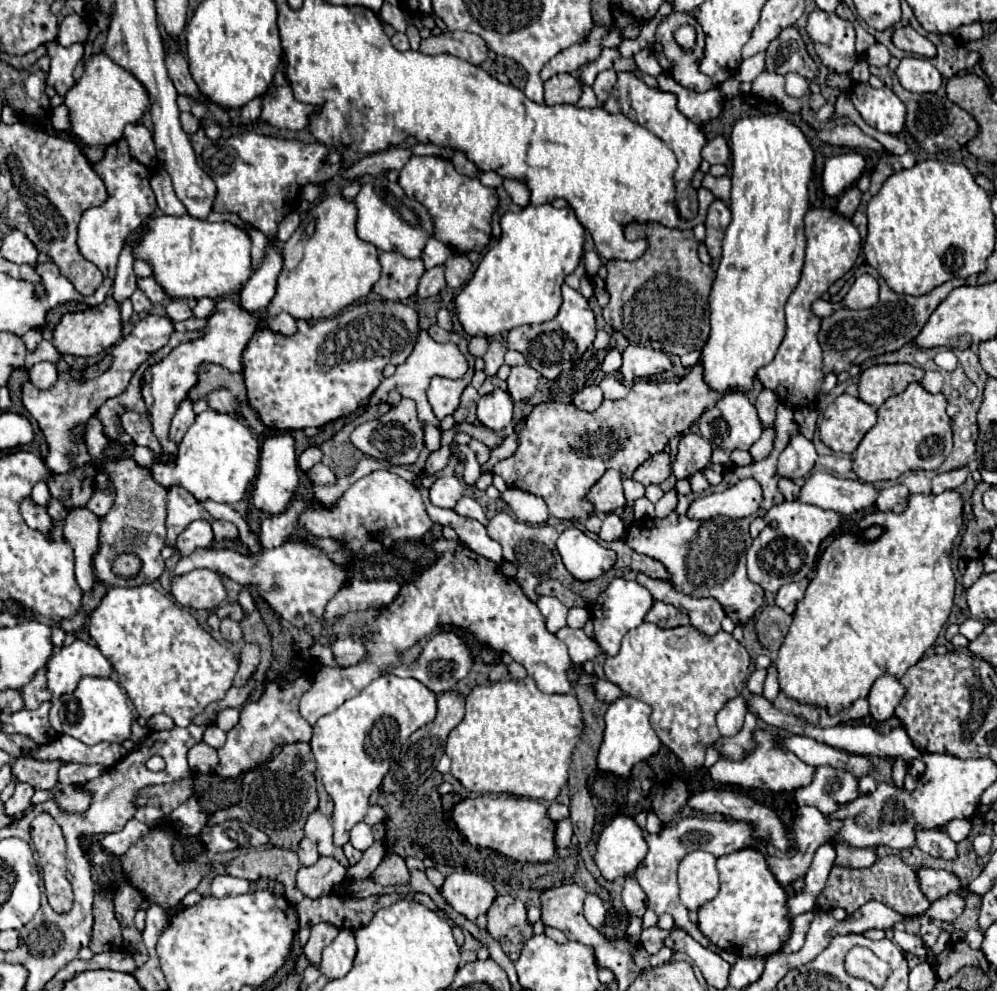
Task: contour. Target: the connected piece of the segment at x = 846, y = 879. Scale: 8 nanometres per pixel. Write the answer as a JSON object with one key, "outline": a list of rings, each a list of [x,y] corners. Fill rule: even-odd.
{"outline":[[[888,855],[876,860],[870,868],[864,868],[864,870],[852,870],[852,868],[834,864],[830,870],[830,876],[826,880],[826,888],[816,898],[816,908],[826,910],[826,912],[834,910],[834,908],[844,908],[846,914],[850,916],[868,900],[878,900],[904,916],[920,914],[920,912],[928,910],[928,906],[930,906],[930,902],[926,900],[926,896],[922,894],[922,890],[918,886],[915,869],[905,864],[898,856]]]}

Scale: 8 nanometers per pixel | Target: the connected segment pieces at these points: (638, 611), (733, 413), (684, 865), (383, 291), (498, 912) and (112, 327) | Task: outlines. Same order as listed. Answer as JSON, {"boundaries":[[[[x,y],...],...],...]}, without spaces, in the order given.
{"boundaries":[[[[614,578],[610,582],[610,586],[606,588],[606,592],[600,594],[600,598],[594,604],[592,616],[594,616],[594,640],[598,642],[598,646],[602,648],[604,654],[608,656],[616,656],[620,650],[620,640],[622,636],[640,626],[644,622],[644,616],[648,614],[648,610],[652,608],[654,598],[652,594],[648,594],[648,590],[644,586],[640,586],[638,582],[632,580],[624,580],[624,578]]],[[[732,392],[732,394],[722,396],[714,408],[710,408],[708,412],[702,414],[702,418],[698,420],[698,426],[700,426],[702,438],[714,442],[718,448],[728,450],[728,452],[748,450],[762,434],[762,424],[756,414],[754,404],[750,404],[746,394],[740,394],[740,392]]],[[[694,850],[686,854],[678,868],[678,884],[680,884],[680,902],[698,912],[704,902],[710,902],[718,890],[718,870],[716,858],[708,852]]],[[[396,252],[378,254],[382,276],[374,284],[374,292],[384,300],[406,300],[418,290],[418,280],[424,274],[422,258],[404,258]]],[[[496,896],[488,910],[488,932],[496,938],[512,962],[528,938],[532,938],[532,924],[526,920],[526,906],[514,896]]],[[[108,296],[100,306],[88,308],[84,312],[70,312],[64,314],[58,326],[52,332],[52,344],[60,354],[70,354],[78,358],[94,358],[100,356],[108,346],[112,346],[122,336],[122,322],[120,322],[120,306]]]]}

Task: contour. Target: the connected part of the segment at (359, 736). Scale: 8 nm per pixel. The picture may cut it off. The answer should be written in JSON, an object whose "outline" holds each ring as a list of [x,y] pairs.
{"outline":[[[386,674],[376,678],[358,696],[346,700],[336,712],[322,716],[312,726],[312,752],[324,788],[334,800],[334,846],[348,844],[350,830],[364,820],[368,798],[388,774],[394,752],[402,748],[404,740],[408,740],[412,732],[432,722],[434,718],[436,694],[432,690],[428,690],[416,678],[398,678],[394,674]]]}

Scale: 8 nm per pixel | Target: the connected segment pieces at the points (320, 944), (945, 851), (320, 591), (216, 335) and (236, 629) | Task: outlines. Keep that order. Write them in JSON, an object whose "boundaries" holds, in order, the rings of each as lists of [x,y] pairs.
{"boundaries":[[[[320,922],[320,924],[312,926],[310,940],[304,946],[304,954],[308,956],[308,960],[314,962],[314,964],[320,964],[320,952],[336,938],[338,932],[340,930],[334,924],[330,924],[330,922]]],[[[920,830],[920,834],[916,834],[916,846],[930,856],[940,856],[946,860],[956,858],[956,844],[938,830]]],[[[212,500],[202,502],[202,506],[210,512],[216,520],[228,520],[238,526],[240,540],[248,546],[248,556],[240,556],[234,550],[212,550],[212,548],[200,548],[194,554],[180,558],[180,562],[174,568],[174,576],[188,574],[196,568],[210,568],[218,574],[240,582],[242,586],[254,585],[258,588],[260,596],[276,610],[284,620],[294,624],[296,628],[306,628],[318,622],[318,618],[324,614],[326,604],[336,596],[336,592],[344,586],[344,568],[332,564],[318,548],[314,548],[308,540],[290,540],[278,548],[262,548],[257,541],[255,533],[249,528],[248,522],[228,504],[218,504]]],[[[224,296],[216,306],[224,308],[214,308],[214,312],[206,318],[206,326],[202,328],[202,336],[190,342],[184,342],[176,346],[162,362],[156,362],[146,368],[144,372],[144,386],[142,386],[142,398],[148,410],[148,418],[152,422],[152,430],[156,430],[156,436],[160,438],[162,444],[162,454],[168,456],[168,466],[174,466],[174,456],[178,450],[178,444],[168,438],[168,426],[172,420],[172,414],[178,410],[180,402],[188,396],[190,388],[196,386],[198,382],[198,366],[203,363],[214,363],[231,372],[238,372],[242,369],[242,352],[252,338],[252,334],[258,328],[258,320],[246,312],[236,298]]],[[[224,618],[224,620],[222,620],[222,624],[220,624],[220,632],[222,632],[224,640],[228,640],[228,642],[238,642],[238,640],[242,640],[240,624],[234,622],[234,620],[230,620],[230,618]]]]}

